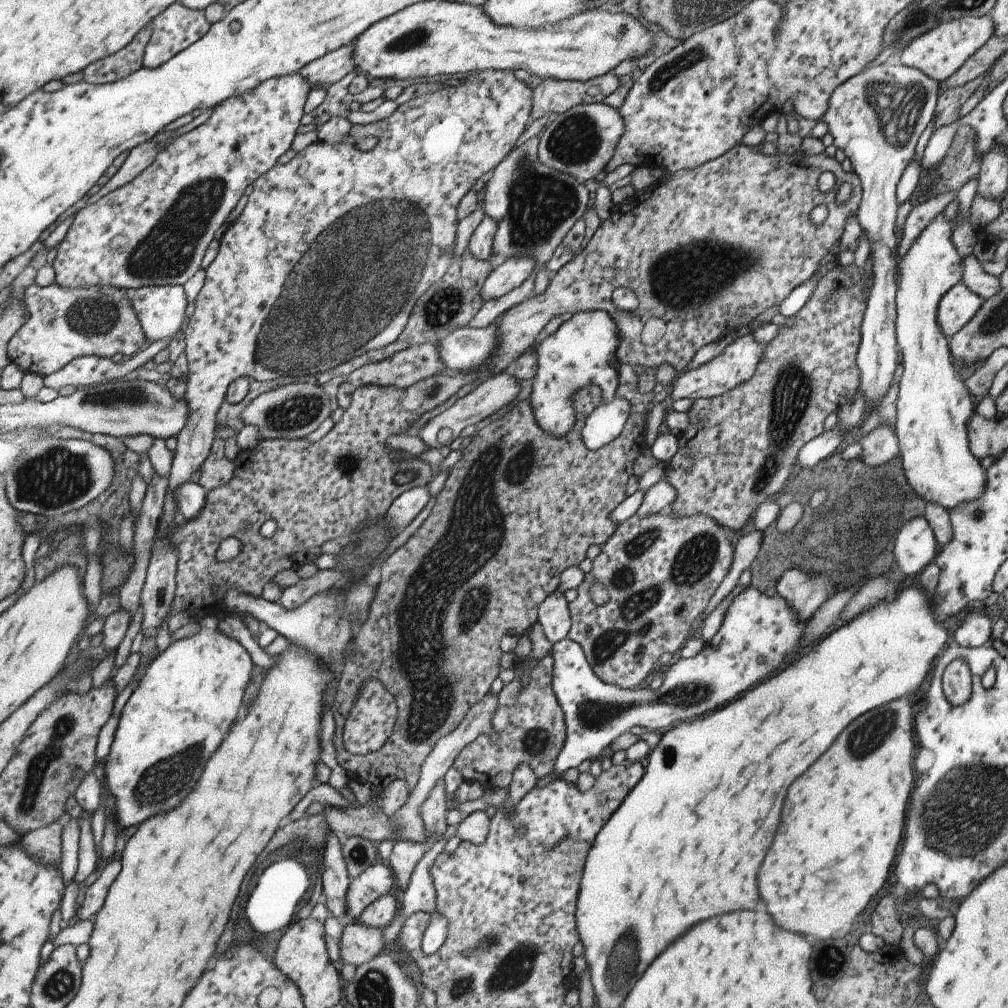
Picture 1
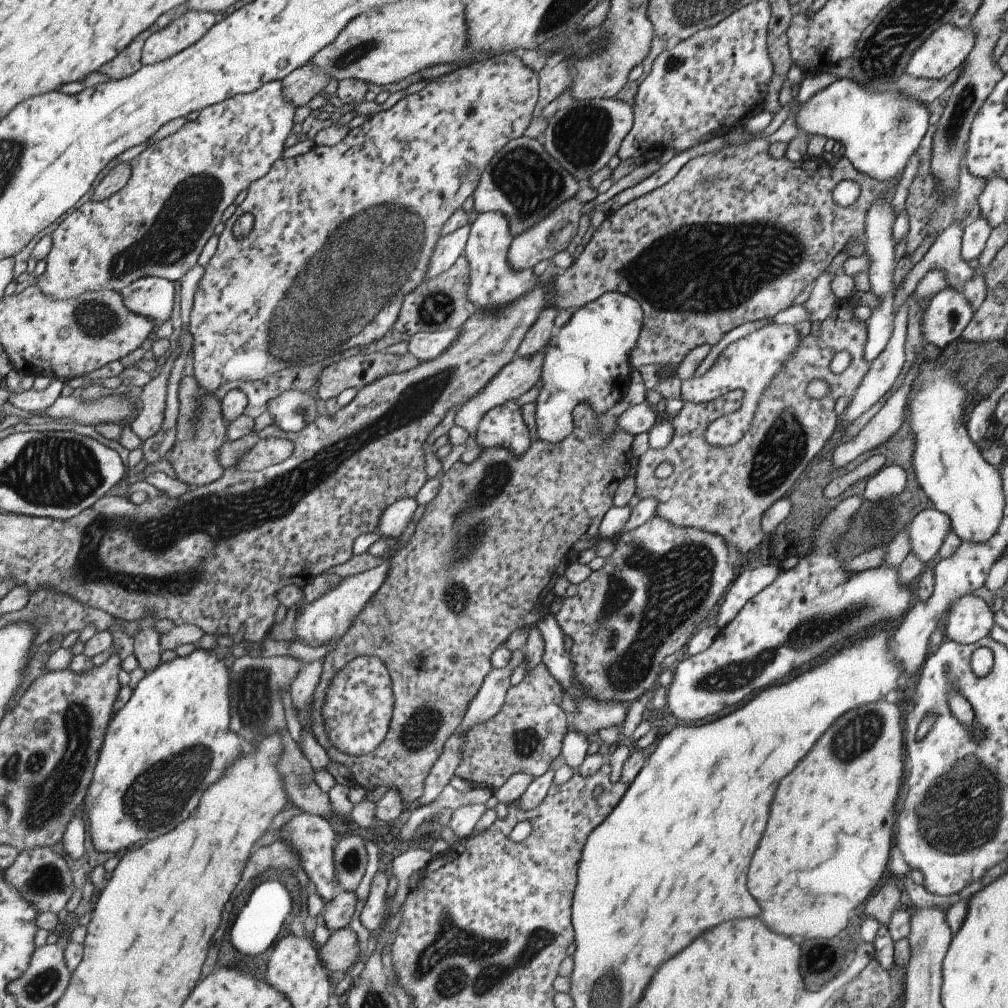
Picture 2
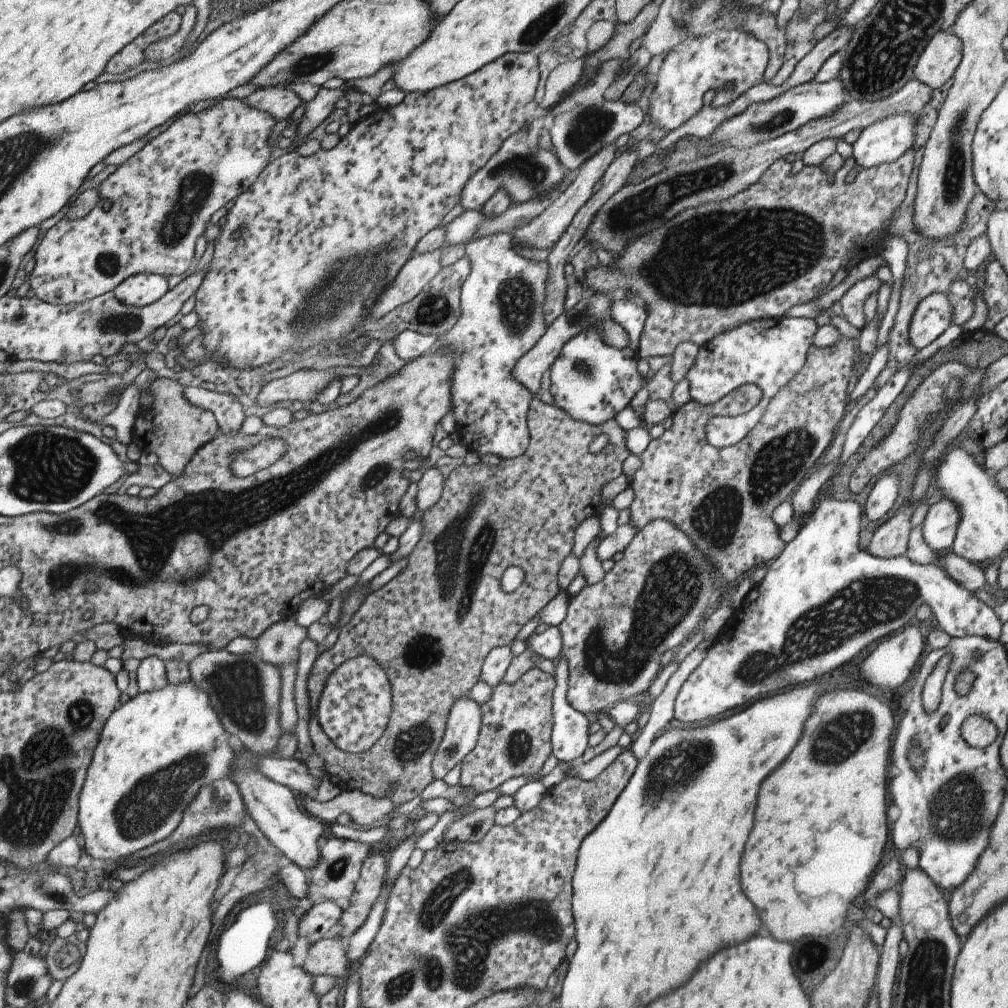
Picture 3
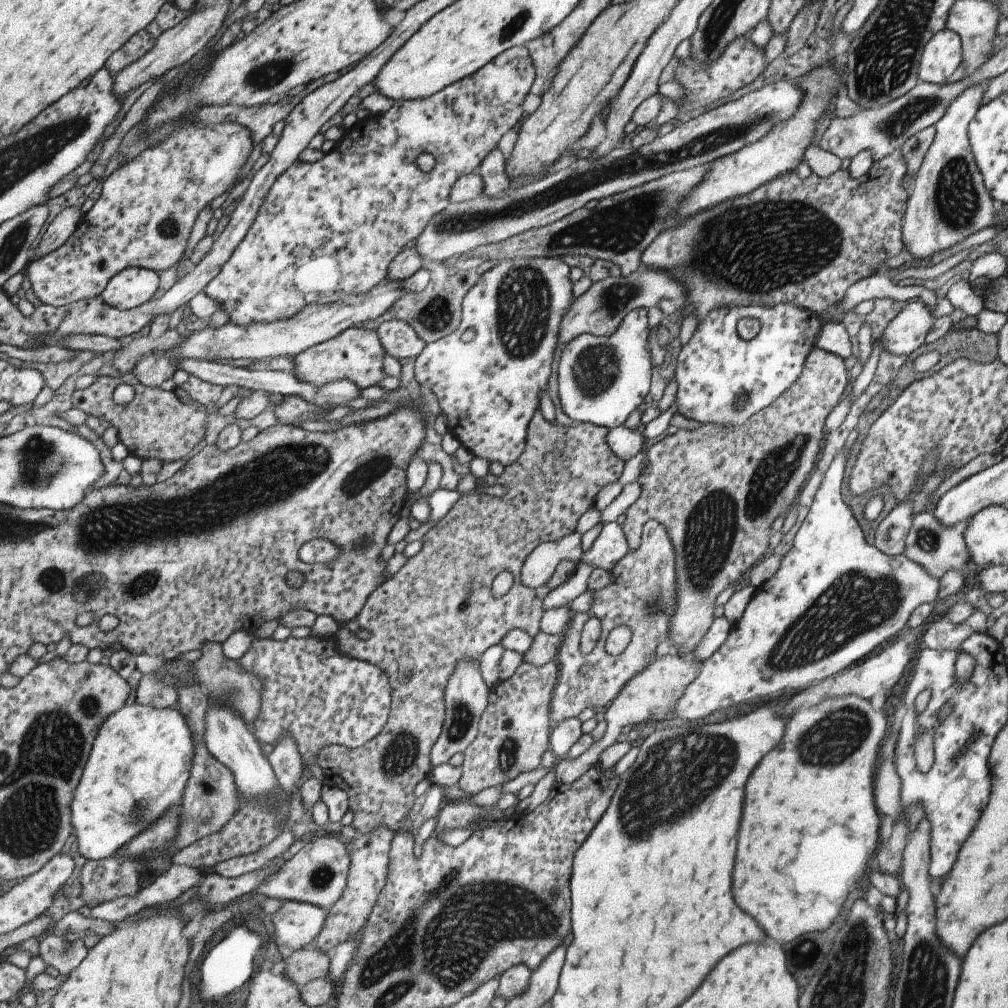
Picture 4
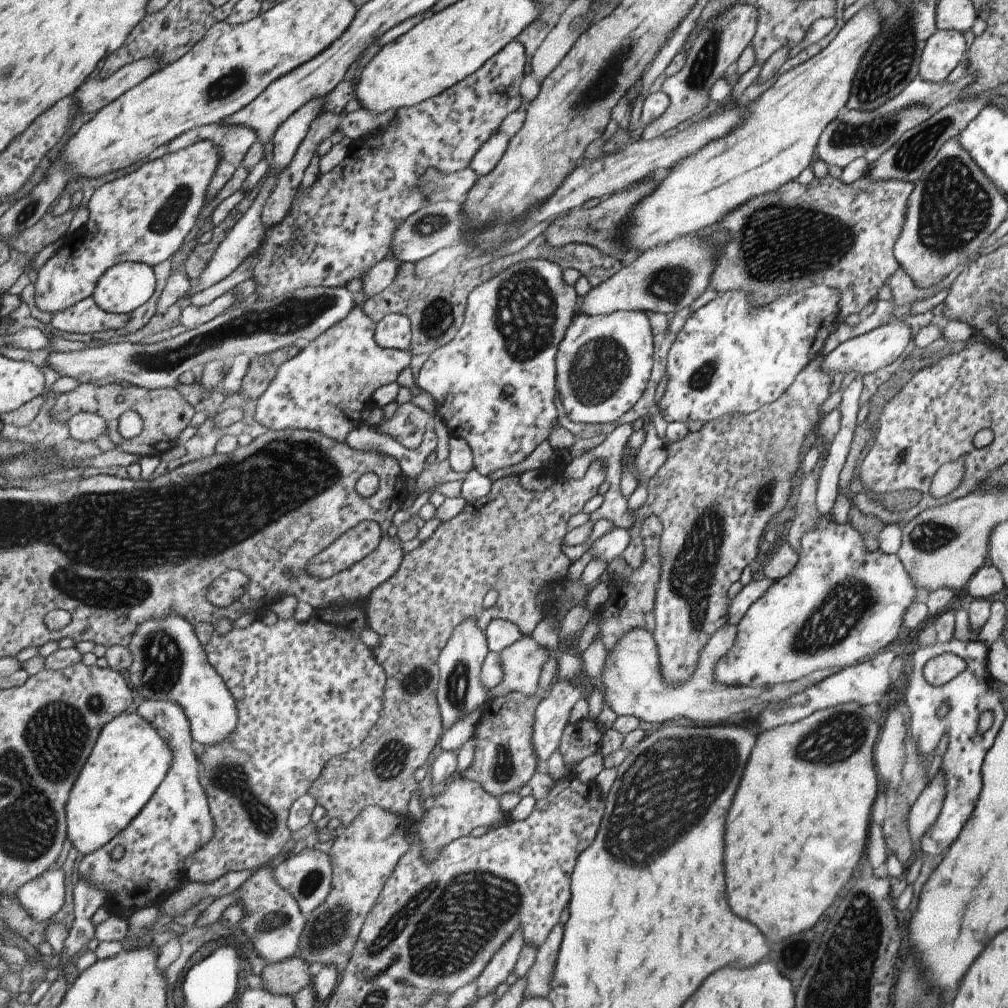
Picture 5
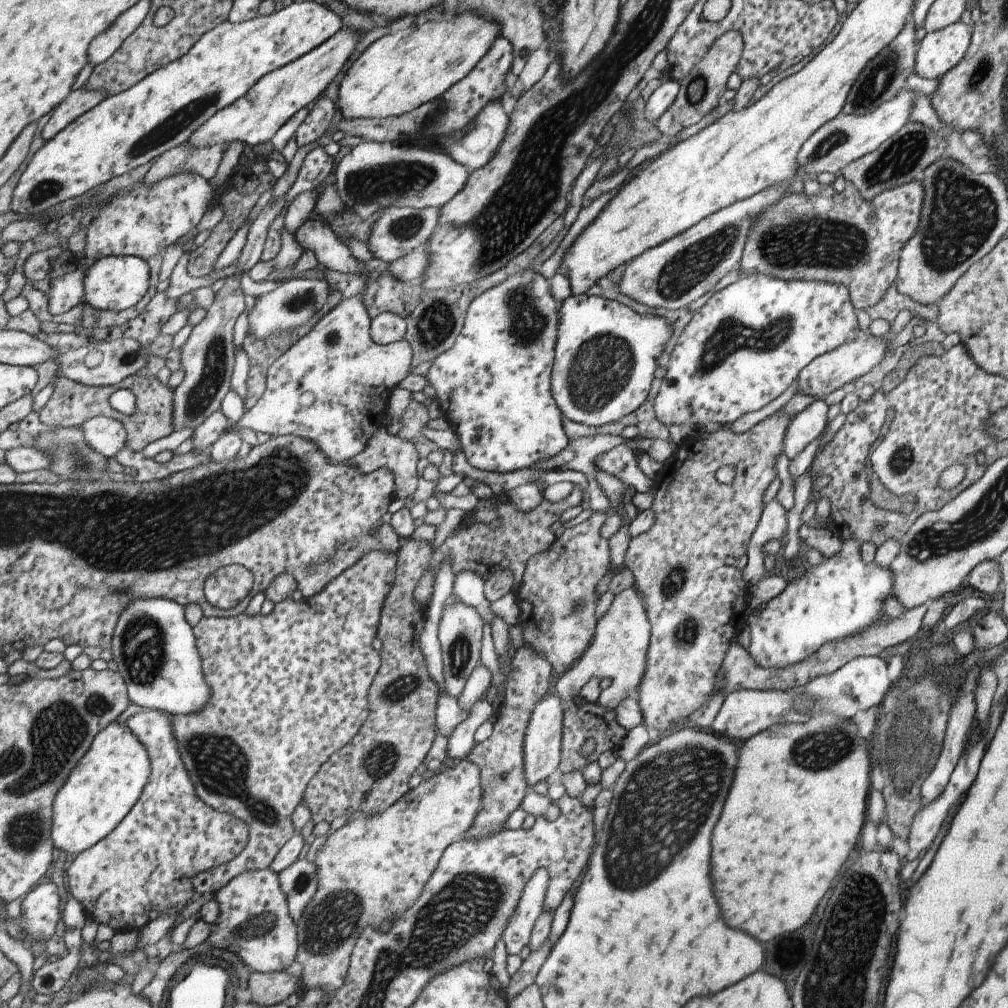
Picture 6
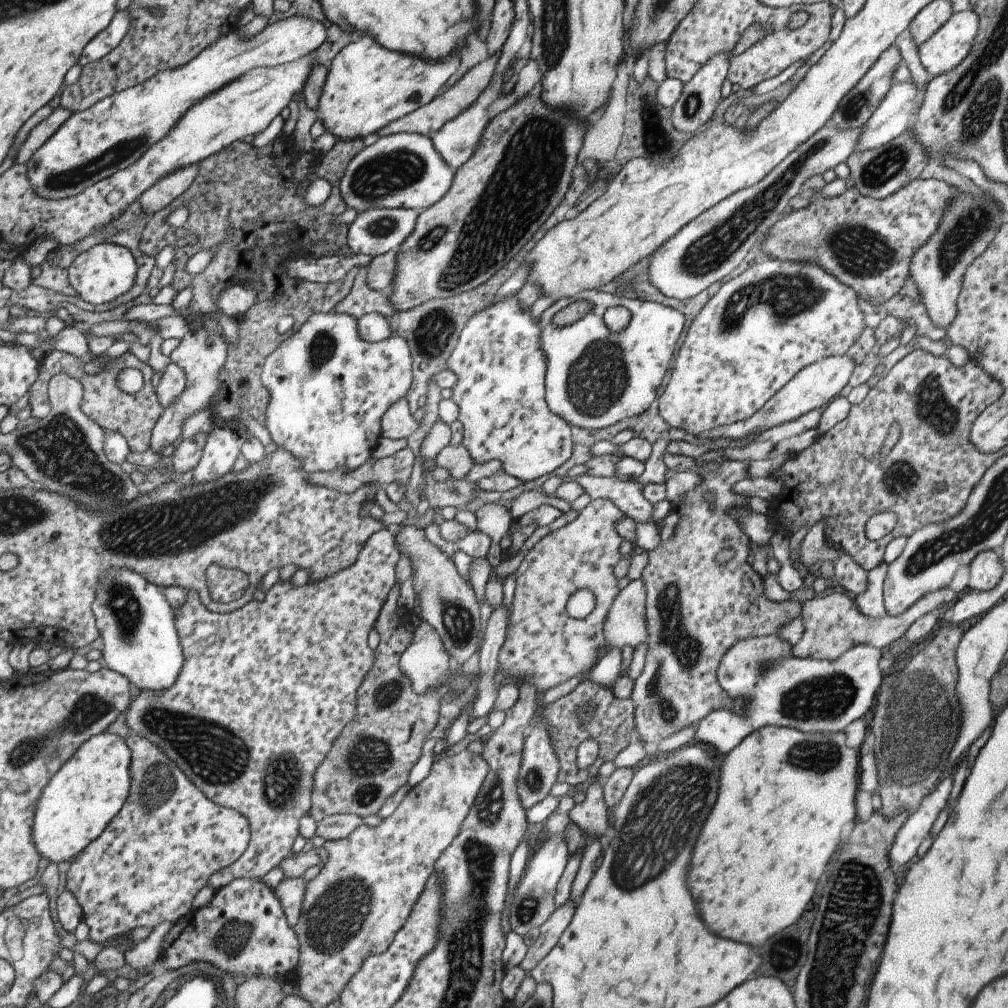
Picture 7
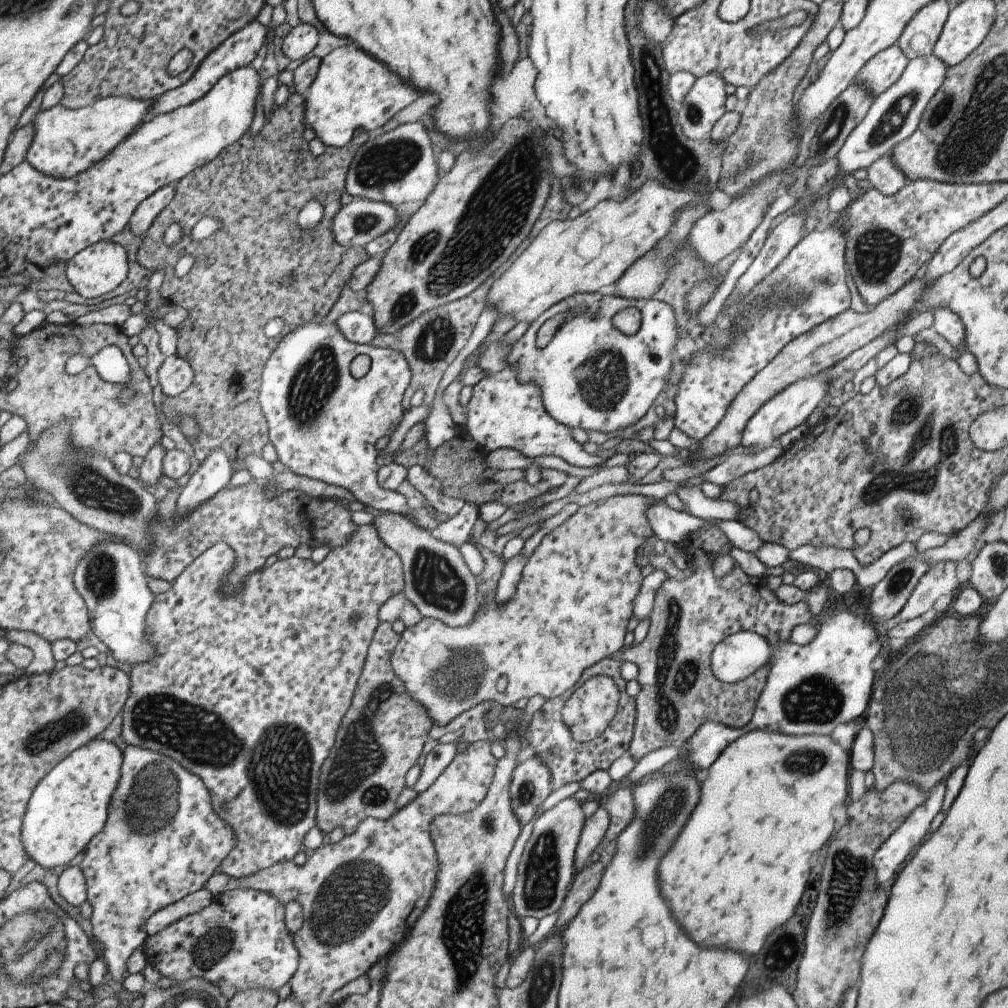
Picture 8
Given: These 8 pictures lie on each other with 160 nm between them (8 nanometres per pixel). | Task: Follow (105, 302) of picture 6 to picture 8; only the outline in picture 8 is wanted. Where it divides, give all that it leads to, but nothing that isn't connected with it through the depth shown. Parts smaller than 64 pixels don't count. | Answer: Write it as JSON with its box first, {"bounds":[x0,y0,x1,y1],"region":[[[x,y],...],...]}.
{"bounds":[66,241,129,298],"region":[[[99,241],[83,249],[66,268],[66,275],[77,293],[85,298],[99,298],[111,290],[115,290],[125,282],[129,274],[129,258],[127,250],[121,244],[112,241]]]}

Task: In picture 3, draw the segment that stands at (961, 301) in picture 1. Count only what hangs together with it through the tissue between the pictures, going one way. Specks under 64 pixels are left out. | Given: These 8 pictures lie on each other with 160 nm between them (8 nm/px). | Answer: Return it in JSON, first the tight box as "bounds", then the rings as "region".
{"bounds":[909,293,953,350],"region":[[[932,293],[924,297],[909,322],[909,344],[920,350],[935,341],[951,325],[951,312],[953,305],[945,294]]]}

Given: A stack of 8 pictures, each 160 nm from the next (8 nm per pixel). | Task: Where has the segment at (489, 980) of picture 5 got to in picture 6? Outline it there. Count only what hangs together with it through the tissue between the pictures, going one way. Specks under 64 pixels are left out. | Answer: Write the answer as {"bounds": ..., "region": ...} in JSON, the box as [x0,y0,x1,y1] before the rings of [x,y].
{"bounds":[501,868,548,955],"region":[[[537,868],[523,885],[517,904],[506,922],[501,938],[507,955],[518,955],[528,943],[534,922],[542,913],[544,894],[548,885],[548,874]]]}

